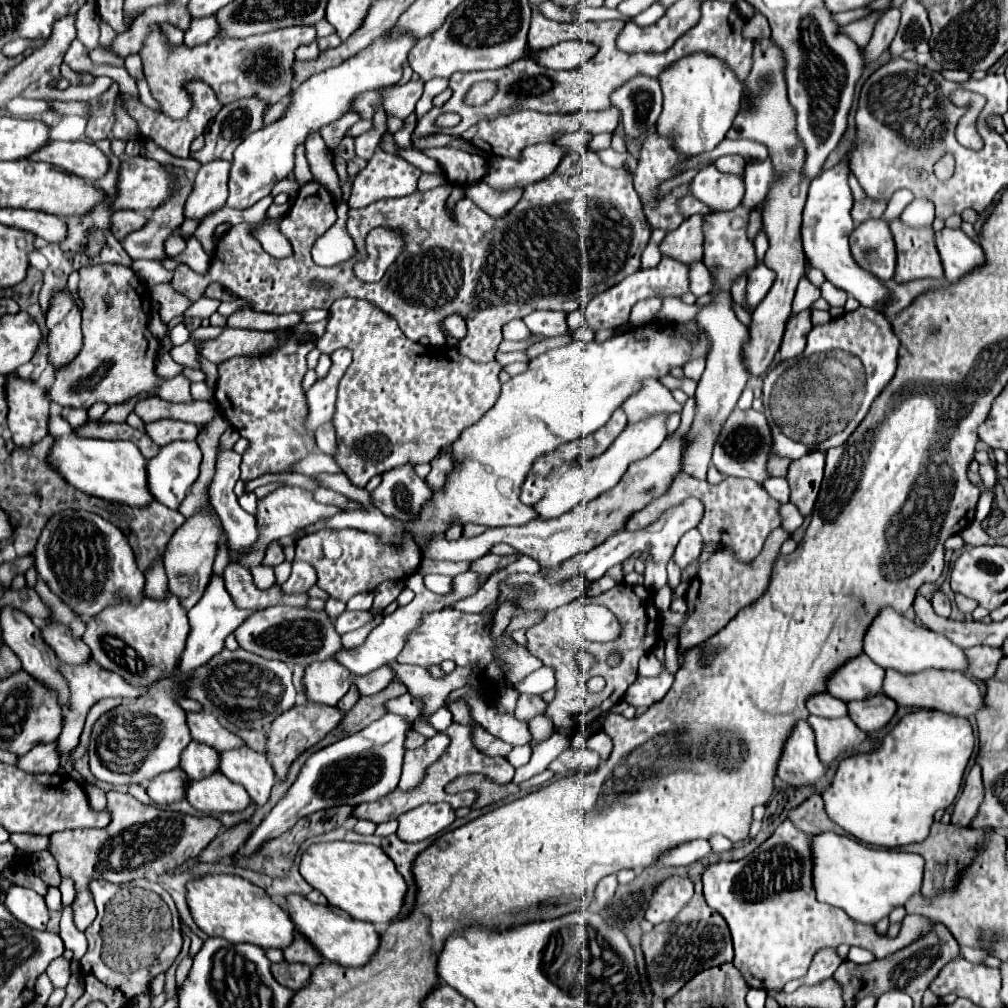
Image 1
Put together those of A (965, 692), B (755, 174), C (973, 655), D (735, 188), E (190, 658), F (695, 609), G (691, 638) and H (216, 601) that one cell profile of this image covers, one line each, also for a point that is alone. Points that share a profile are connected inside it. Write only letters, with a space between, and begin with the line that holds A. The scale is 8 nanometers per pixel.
A
B
C
D
E H
F G

